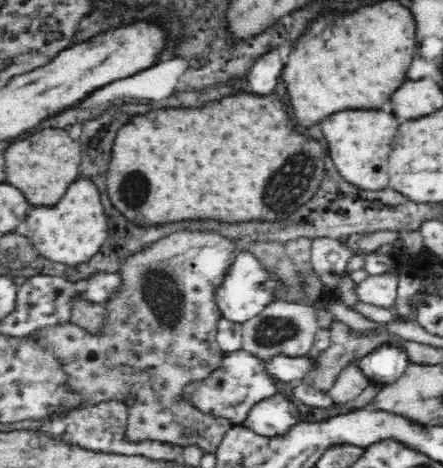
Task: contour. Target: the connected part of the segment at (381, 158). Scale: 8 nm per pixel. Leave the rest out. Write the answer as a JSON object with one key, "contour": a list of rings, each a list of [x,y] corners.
{"contour":[[[351,110],[333,114],[331,118],[327,118],[327,122],[321,122],[319,128],[325,136],[331,160],[335,162],[335,168],[341,174],[341,178],[355,188],[377,192],[389,186],[387,154],[391,150],[393,136],[397,134],[397,126],[397,120],[387,112]]]}

